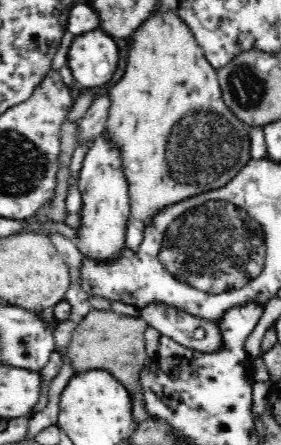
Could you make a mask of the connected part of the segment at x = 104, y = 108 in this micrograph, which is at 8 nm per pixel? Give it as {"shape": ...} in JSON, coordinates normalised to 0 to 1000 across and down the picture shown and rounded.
{"shape":[[[374,213],[338,220],[299,261],[270,272],[278,283],[278,324],[302,324],[335,315],[374,294],[388,245],[391,220]]]}

